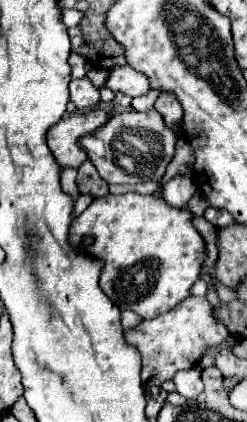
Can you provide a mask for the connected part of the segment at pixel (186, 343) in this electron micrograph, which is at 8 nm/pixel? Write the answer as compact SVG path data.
M190 296L180 302L168 314L162 314L152 320L142 320L136 328L126 330L124 338L128 344L136 346L142 354L142 382L148 388L160 386L164 380L172 378L178 370L186 370L198 364L204 346L222 342L228 336L228 328L216 320L214 306L200 296Z

